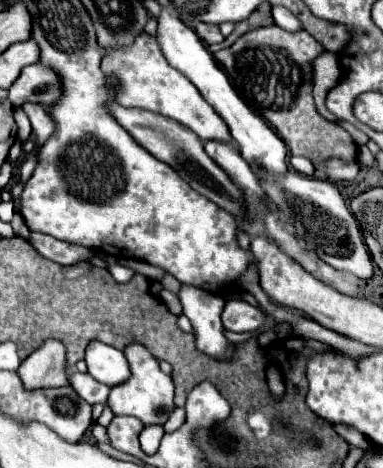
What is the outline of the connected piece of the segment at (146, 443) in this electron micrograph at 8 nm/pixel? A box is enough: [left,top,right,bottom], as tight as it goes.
[140,426,164,452]

